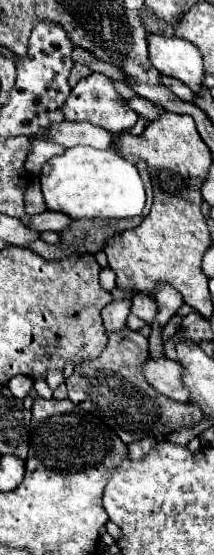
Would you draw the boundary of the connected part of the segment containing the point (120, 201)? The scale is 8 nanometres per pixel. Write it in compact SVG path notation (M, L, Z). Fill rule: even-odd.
M79 145L79 147L73 147L73 149L65 149L63 155L57 155L57 157L49 159L43 165L39 181L41 181L45 207L49 211L65 213L71 221L77 221L77 219L123 219L123 217L135 217L135 215L141 215L141 211L145 207L145 187L143 187L143 181L139 177L139 171L135 169L135 165L131 165L121 155L117 155L113 149L99 151L99 149L85 147L85 145Z

